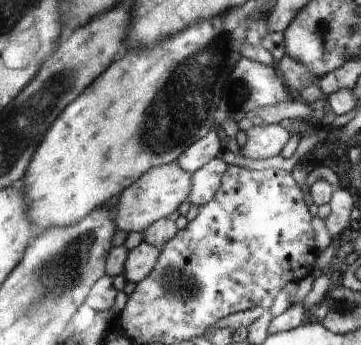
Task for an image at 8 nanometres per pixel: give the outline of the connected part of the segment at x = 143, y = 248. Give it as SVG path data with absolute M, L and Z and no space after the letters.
M143 240L137 247L129 251L123 273L126 281L140 283L153 272L160 257L161 248Z

